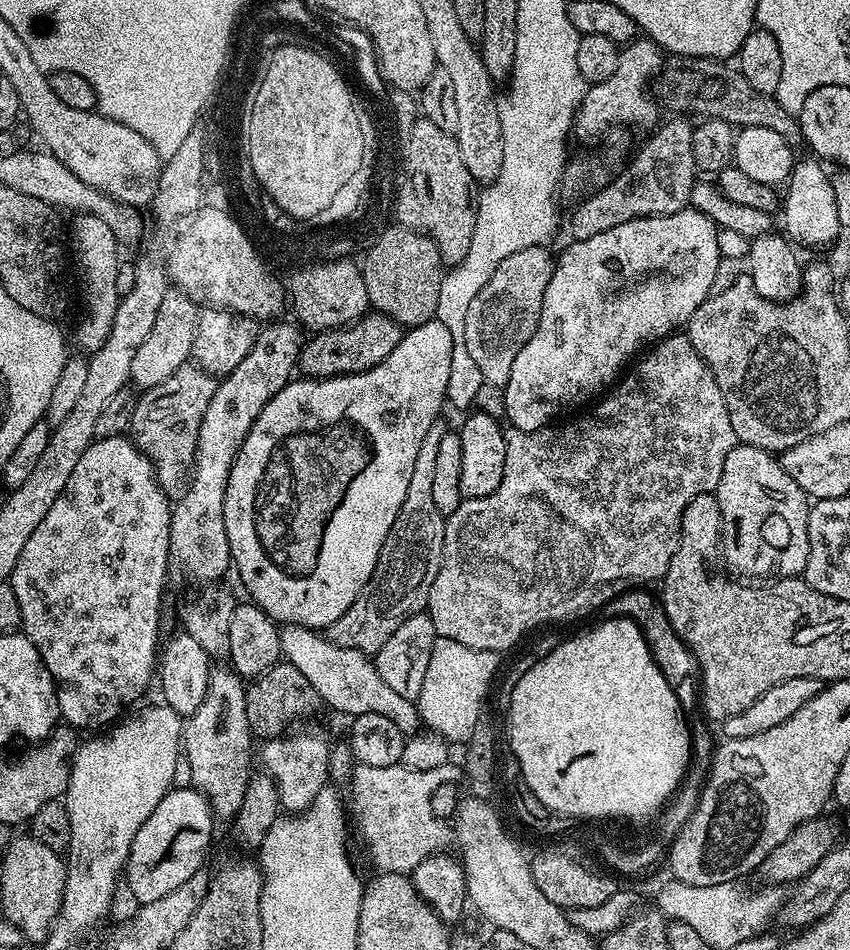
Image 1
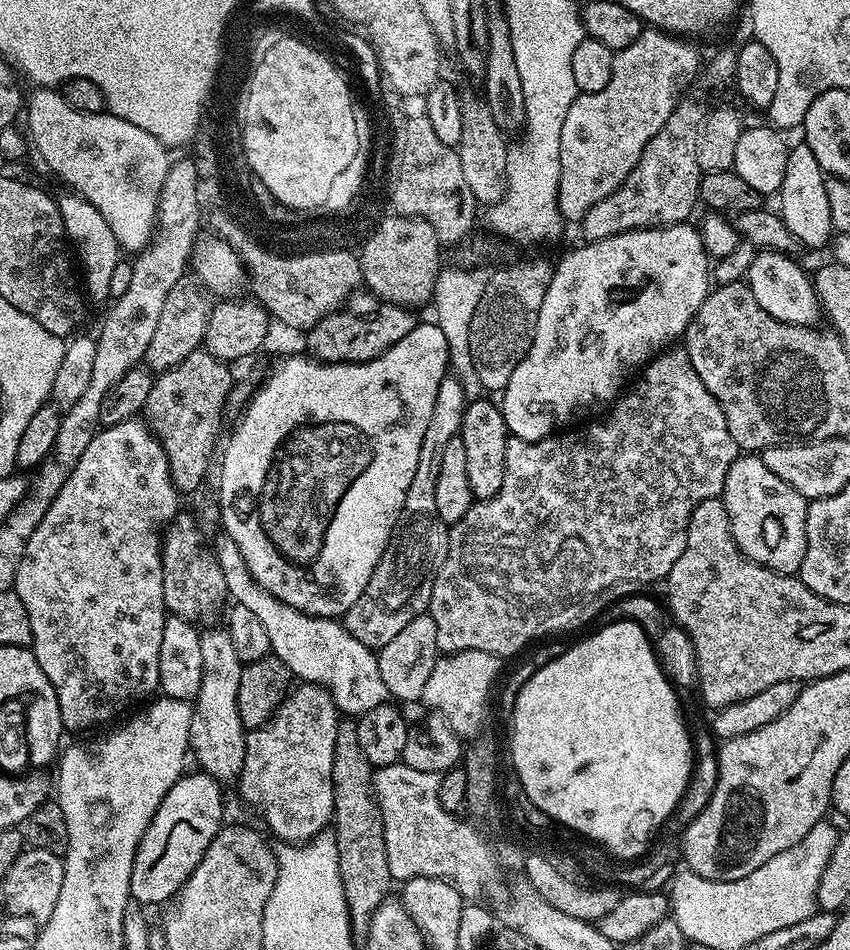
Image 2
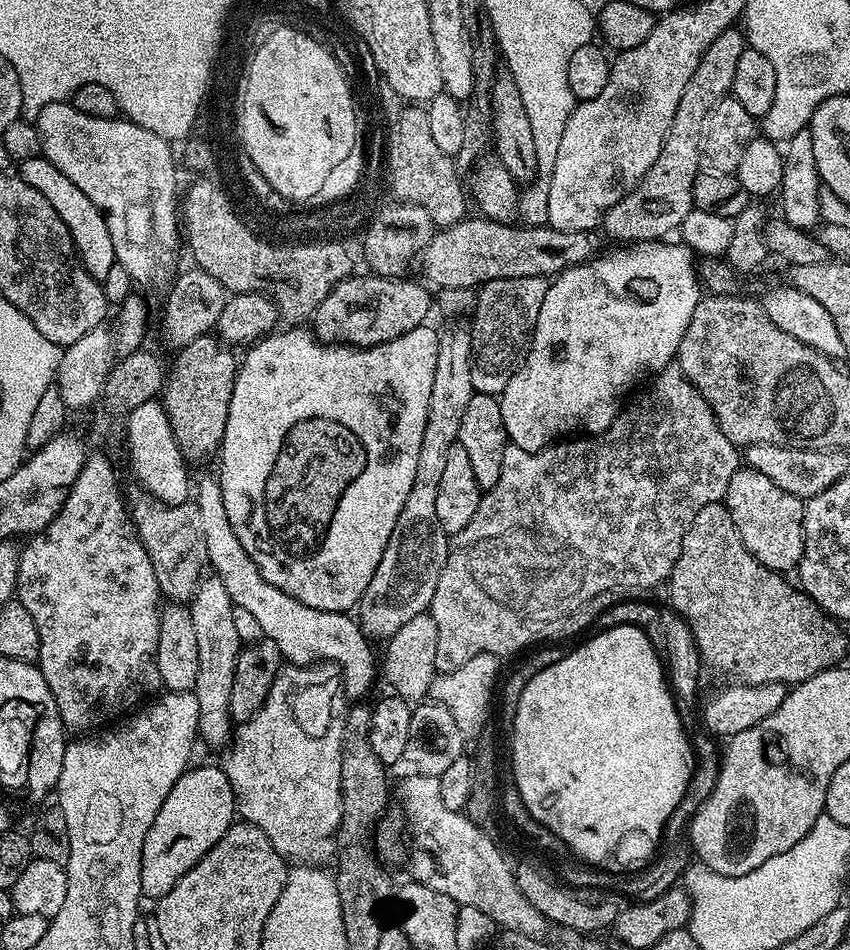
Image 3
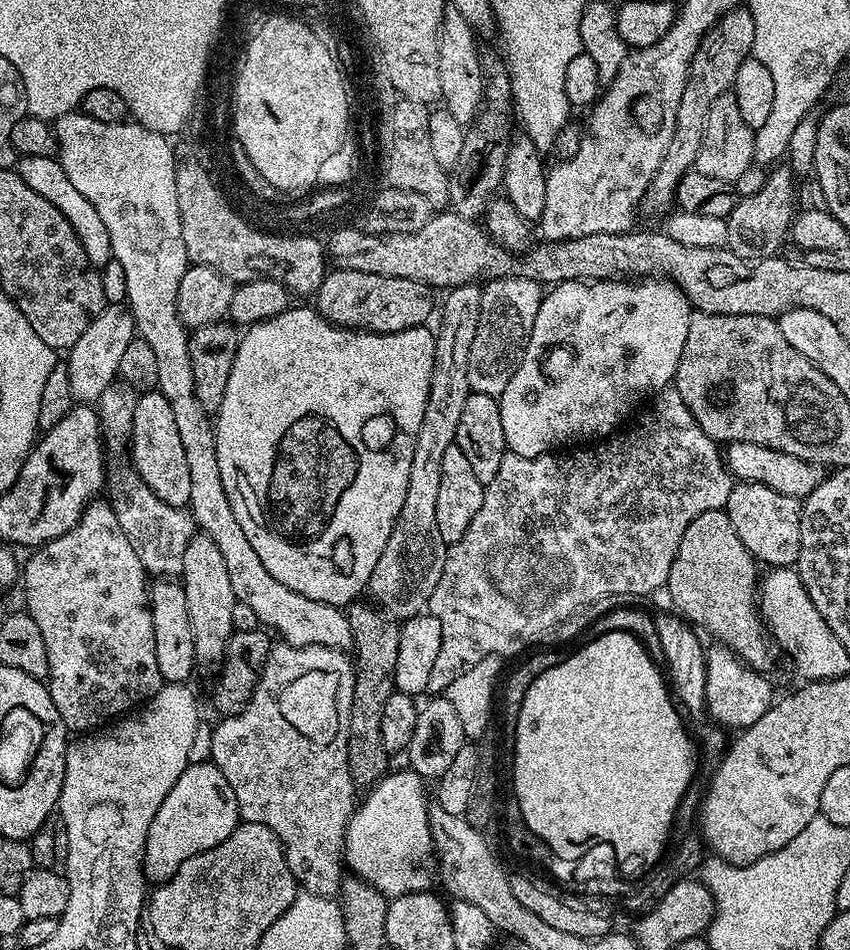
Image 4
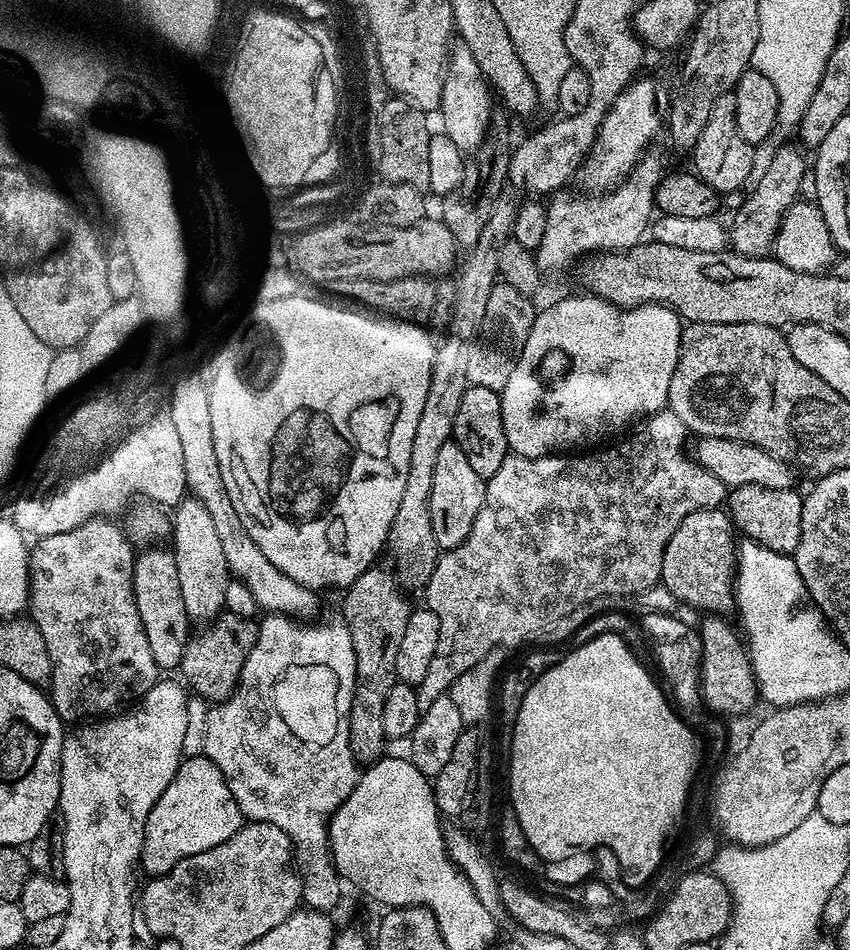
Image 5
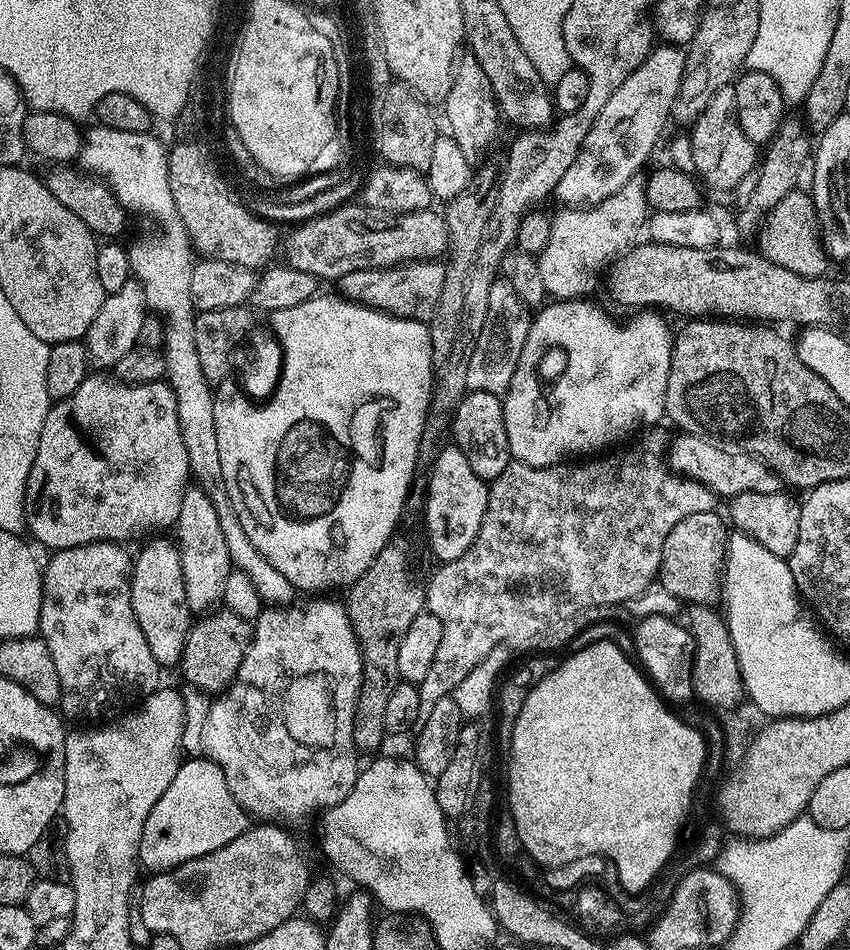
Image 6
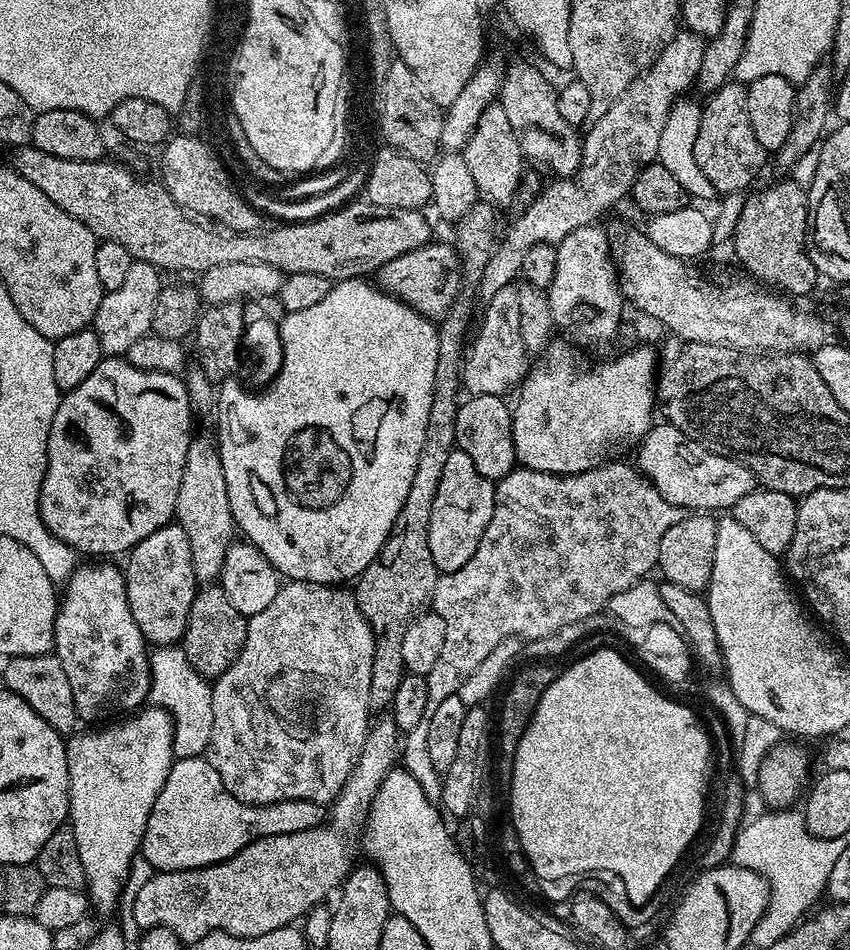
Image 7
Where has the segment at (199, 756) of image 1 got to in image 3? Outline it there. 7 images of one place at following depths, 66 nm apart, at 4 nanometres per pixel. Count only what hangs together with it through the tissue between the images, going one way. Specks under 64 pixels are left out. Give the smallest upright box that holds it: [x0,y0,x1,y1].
[190,574,242,750]

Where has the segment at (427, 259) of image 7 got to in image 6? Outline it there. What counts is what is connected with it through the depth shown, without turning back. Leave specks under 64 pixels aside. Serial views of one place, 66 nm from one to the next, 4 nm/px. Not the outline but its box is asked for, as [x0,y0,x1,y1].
[342,259,446,322]

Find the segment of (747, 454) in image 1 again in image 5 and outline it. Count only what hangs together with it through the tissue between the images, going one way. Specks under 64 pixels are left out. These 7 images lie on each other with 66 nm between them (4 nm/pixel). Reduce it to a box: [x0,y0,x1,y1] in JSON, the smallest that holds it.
[726,486,804,554]

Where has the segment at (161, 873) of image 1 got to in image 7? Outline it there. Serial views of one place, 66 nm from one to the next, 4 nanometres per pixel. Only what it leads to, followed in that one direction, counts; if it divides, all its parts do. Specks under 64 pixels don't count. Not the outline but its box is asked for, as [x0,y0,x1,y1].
[142,756,314,872]

